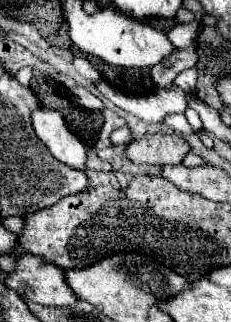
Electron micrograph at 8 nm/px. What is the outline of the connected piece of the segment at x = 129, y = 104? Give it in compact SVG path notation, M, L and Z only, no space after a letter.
M108 82L96 84L102 96L106 96L118 108L134 114L144 122L160 122L162 116L172 112L184 112L188 108L188 92L180 86L172 86L168 90L158 90L156 94L148 96L128 96L110 86Z

